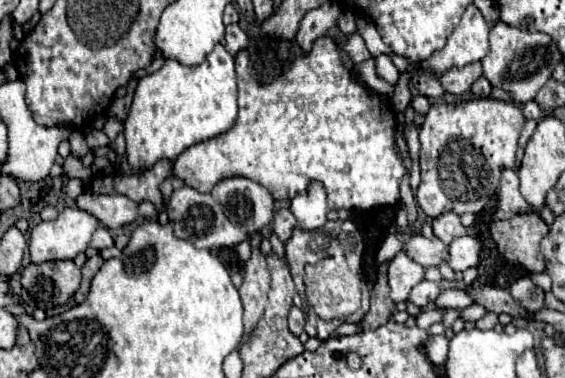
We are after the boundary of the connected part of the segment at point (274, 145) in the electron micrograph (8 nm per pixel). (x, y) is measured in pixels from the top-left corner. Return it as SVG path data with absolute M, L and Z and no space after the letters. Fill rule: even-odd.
M259 35L257 39L253 39L249 43L247 49L241 49L235 57L235 69L237 69L237 87L239 87L239 117L235 121L235 125L213 137L207 141L201 141L189 149L185 149L175 161L173 161L173 175L183 179L189 187L197 189L199 193L209 193L213 189L213 185L225 177L247 177L251 181L261 183L273 197L275 201L283 201L283 199L293 199L297 193L305 191L309 187L311 181L321 181L327 193L327 205L329 209L373 209L373 207L383 207L383 205L397 205L399 203L399 181L405 175L405 165L399 157L397 151L397 143L395 143L395 133L397 133L397 117L395 111L391 107L391 99L389 97L381 97L379 93L373 93L369 87L365 87L363 83L355 81L351 71L343 65L341 61L341 53L337 47L337 41L333 37L319 37L313 43L313 49L309 53L303 53L303 49L295 43L295 41L287 41L281 37L271 37L271 35Z

